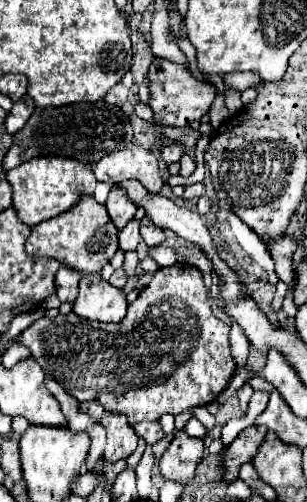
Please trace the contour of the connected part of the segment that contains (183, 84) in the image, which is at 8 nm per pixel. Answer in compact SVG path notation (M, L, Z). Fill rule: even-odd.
M150 69L150 107L154 111L154 121L158 125L168 127L186 127L192 121L198 121L204 113L208 113L212 101L216 97L214 85L194 79L194 75L182 69Z

